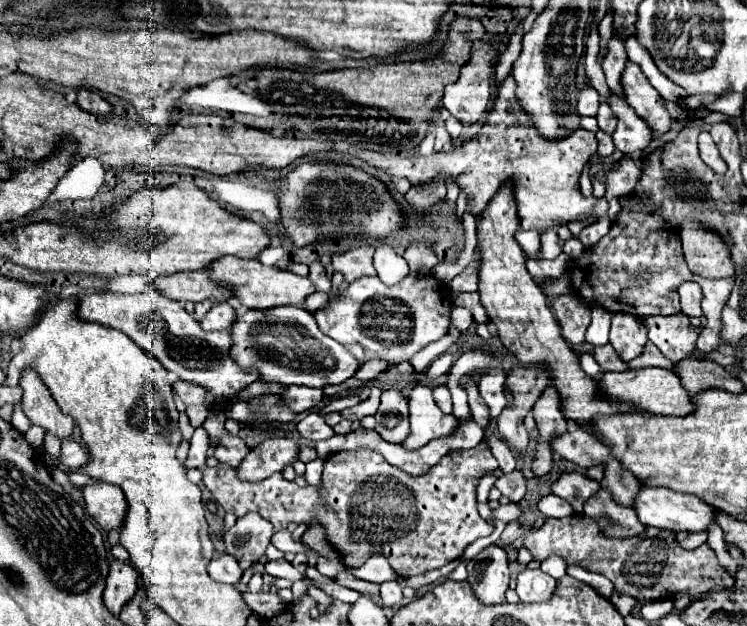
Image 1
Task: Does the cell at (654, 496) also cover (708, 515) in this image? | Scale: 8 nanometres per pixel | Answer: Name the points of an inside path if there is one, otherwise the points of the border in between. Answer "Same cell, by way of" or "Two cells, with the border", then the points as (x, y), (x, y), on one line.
Same cell, by way of (697, 516)

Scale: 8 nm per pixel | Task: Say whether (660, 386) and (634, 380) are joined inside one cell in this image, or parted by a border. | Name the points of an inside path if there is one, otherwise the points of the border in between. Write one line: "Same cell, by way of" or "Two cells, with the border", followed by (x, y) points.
Same cell, by way of (649, 390)

